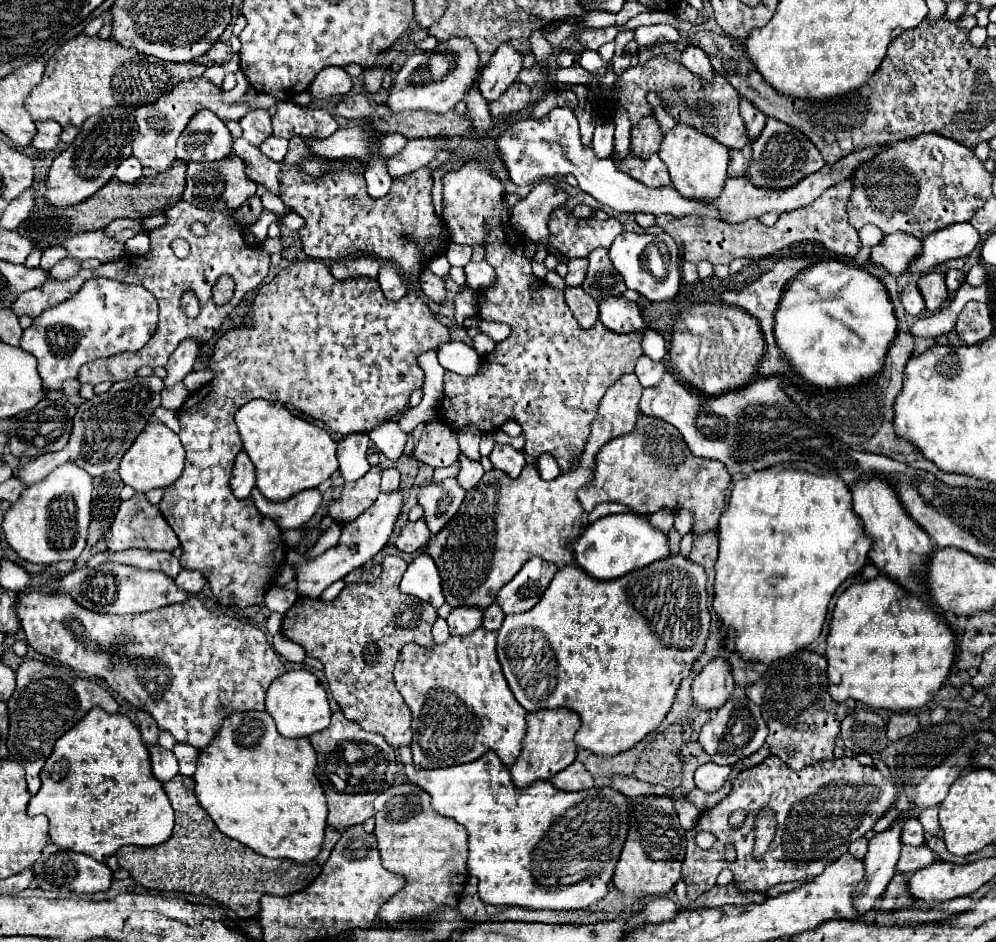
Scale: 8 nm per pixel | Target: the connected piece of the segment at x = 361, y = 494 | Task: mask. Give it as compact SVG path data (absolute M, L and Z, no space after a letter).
M372 467L362 479L344 485L340 499L330 505L330 517L340 525L350 523L356 515L360 515L360 511L364 511L364 507L368 507L368 503L372 503L372 499L376 499L378 493L380 469Z

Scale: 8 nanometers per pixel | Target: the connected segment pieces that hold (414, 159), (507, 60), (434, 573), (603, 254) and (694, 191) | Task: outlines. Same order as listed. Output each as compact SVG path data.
M426 137L426 139L412 139L408 141L406 149L392 159L386 159L388 173L392 179L408 175L424 165L428 165L440 151L448 151L452 145L450 137Z
M500 45L498 51L492 55L490 63L478 75L480 93L486 95L486 101L496 101L516 79L522 71L522 57L510 45Z
M420 553L408 565L408 569L400 581L400 591L406 595L420 597L422 601L432 603L436 609L444 603L438 567L436 567L436 563L432 563L432 557L428 553Z
M596 249L588 255L588 259L590 267L582 283L584 291L588 291L588 295L592 295L592 299L596 299L598 303L610 297L620 297L626 291L626 283L612 267L608 259L608 249Z
M678 123L668 135L664 135L658 155L668 165L672 185L680 195L692 199L714 199L720 195L720 189L724 189L728 179L726 169L730 161L730 149L724 149L718 141L712 141L712 137L692 129L690 125Z

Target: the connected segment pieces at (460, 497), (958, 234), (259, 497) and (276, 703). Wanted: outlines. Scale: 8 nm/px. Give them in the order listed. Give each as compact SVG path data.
M456 479L428 483L420 487L418 503L424 507L424 517L432 535L436 535L436 531L442 531L444 525L452 519L452 515L464 501L464 493L466 491L458 485Z
M954 223L922 239L922 255L912 263L910 273L922 273L950 259L968 257L980 245L980 233L970 223Z
M254 489L252 499L254 499L258 511L264 517L270 517L272 521L276 521L276 525L280 529L300 529L312 519L316 509L320 507L322 493L318 489L308 489L308 491L298 493L292 499L274 503L274 501L264 499L264 495L258 489Z
M306 669L288 671L282 677L274 679L266 693L266 711L276 721L278 733L284 737L310 737L330 725L330 707L328 693L318 681L318 677Z

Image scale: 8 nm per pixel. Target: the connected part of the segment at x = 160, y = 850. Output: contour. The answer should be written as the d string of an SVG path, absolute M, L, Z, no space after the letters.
M176 775L168 783L164 783L164 791L176 811L176 825L174 833L168 841L156 847L134 847L124 845L116 851L118 865L126 869L132 879L146 887L156 891L184 891L192 895L204 895L210 897L228 909L232 909L240 919L256 917L258 905L238 905L238 891L256 891L260 895L272 893L272 895L290 895L296 891L302 891L312 883L320 871L326 859L330 857L330 851L334 849L336 841L340 839L340 833L336 829L326 829L326 839L322 843L320 855L312 863L288 863L288 859L268 859L264 855L256 855L250 847L242 847L242 843L236 843L234 839L228 839L220 833L216 823L212 823L210 815L200 807L196 795L194 795L194 779Z

